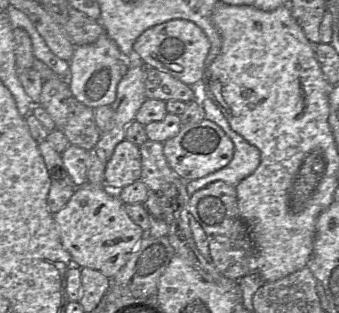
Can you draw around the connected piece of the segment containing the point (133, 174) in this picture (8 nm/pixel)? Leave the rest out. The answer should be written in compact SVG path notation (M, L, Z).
M124 140L114 148L104 172L104 187L114 192L138 181L141 176L139 146Z

